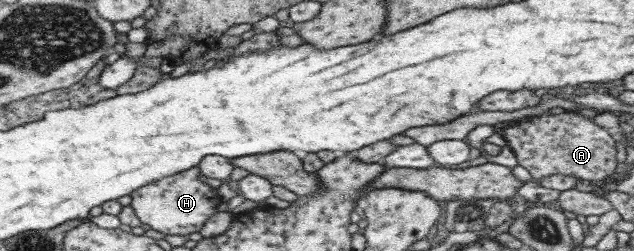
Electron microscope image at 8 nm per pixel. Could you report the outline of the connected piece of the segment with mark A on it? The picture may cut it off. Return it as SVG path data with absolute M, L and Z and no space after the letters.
M564 110L555 115L544 112L512 123L508 121L496 140L510 146L517 164L529 172L533 181L563 175L594 182L609 176L616 166L615 140L603 127L573 111Z

